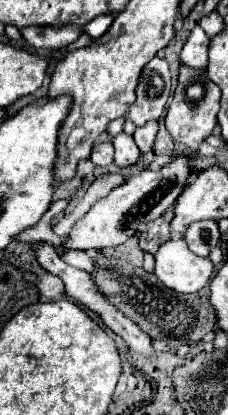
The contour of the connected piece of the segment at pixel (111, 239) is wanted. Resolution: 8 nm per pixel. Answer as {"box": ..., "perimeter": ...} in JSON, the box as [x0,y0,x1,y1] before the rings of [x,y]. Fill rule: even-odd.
{"box":[63,156,191,250],"perimeter":[[[175,156],[165,168],[159,172],[143,170],[135,178],[123,182],[113,188],[105,198],[101,198],[91,210],[73,224],[63,248],[65,250],[107,250],[129,240],[139,228],[151,220],[157,220],[171,204],[175,204],[177,196],[187,186],[191,174],[191,164],[185,156]]]}

